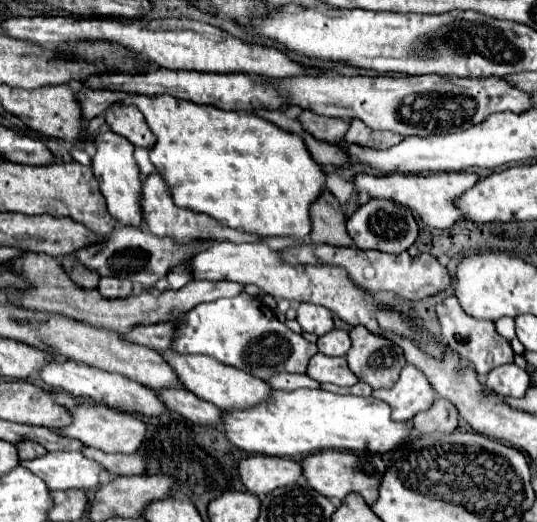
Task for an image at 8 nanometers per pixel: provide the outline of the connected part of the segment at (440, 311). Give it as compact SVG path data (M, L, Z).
M445 297L439 305L437 305L437 319L441 323L441 333L443 339L447 341L447 345L457 351L461 357L469 359L477 371L477 375L487 375L491 369L503 365L503 363L513 363L515 353L509 345L509 341L505 337L501 337L495 329L495 325L491 321L479 321L473 319L471 315L467 315L463 311L463 307L459 305L457 297Z

